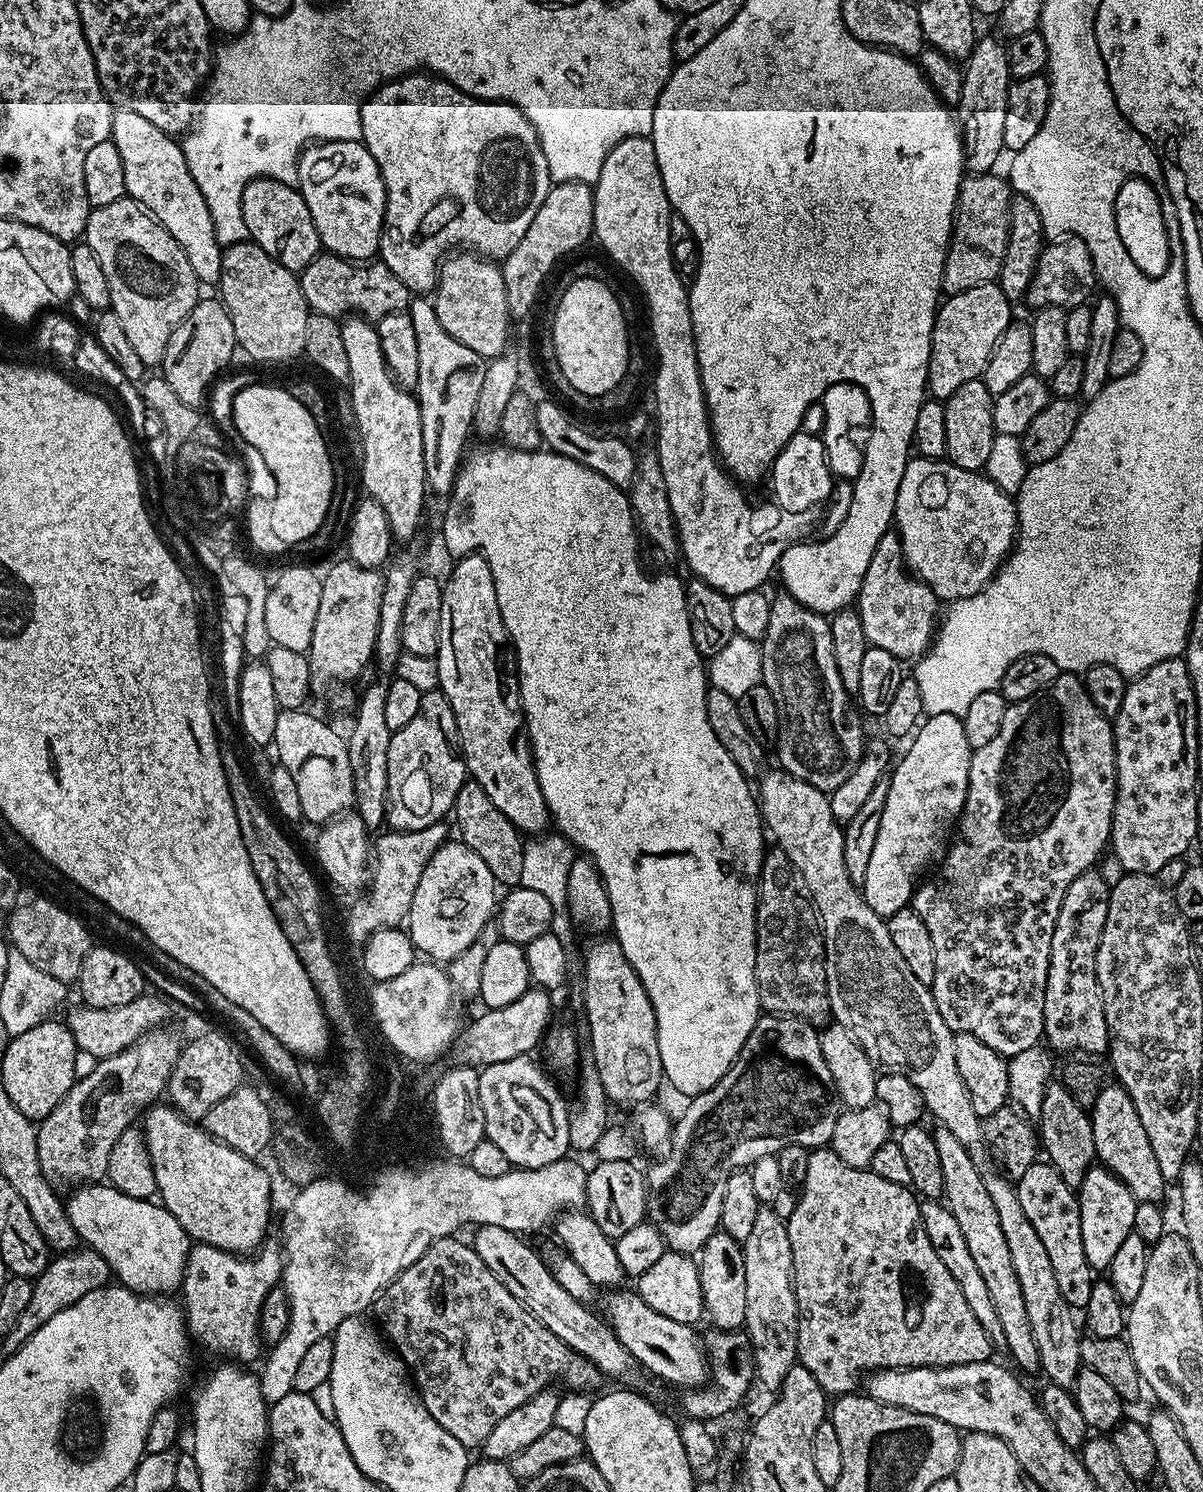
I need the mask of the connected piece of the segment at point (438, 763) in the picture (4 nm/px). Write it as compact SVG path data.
M430 690L424 692L422 698L422 706L418 706L418 714L414 714L412 721L406 726L402 726L402 730L392 733L390 738L390 750L386 750L386 798L384 799L384 818L389 829L398 832L409 832L410 830L426 830L426 826L434 826L441 823L445 819L444 815L451 813L456 807L456 799L458 798L458 790L462 790L466 779L466 769L464 767L464 758L462 755L462 745L458 738L458 726L454 718L454 710L450 706L450 702L444 697L444 693L439 690Z

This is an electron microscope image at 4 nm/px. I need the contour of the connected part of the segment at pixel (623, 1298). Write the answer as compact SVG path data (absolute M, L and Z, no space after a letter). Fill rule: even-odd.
M635 1290L614 1293L608 1304L606 1319L618 1342L626 1346L637 1365L645 1368L650 1375L668 1384L677 1384L680 1390L695 1390L705 1383L709 1375L706 1348L701 1337L700 1340L696 1337L697 1329L693 1325L674 1322L674 1318L666 1318L666 1314L650 1310L650 1306L642 1302L639 1292Z

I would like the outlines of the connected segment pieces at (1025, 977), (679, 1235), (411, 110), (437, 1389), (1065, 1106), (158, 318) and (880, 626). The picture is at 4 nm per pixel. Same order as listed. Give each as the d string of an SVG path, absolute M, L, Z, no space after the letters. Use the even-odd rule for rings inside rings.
M1061 672L1060 677L1045 692L1009 703L998 734L991 742L986 742L986 746L973 751L968 793L958 821L958 835L945 852L942 863L935 869L936 876L929 875L912 893L910 905L918 914L918 918L926 922L926 930L934 942L934 982L930 987L934 1002L938 1006L938 1014L942 1014L946 1026L952 1033L974 1034L978 1042L986 1042L990 1050L1005 1058L1022 1054L1022 1050L1030 1050L1041 1043L1044 1034L1044 991L1050 966L1054 926L1058 922L1058 910L1062 910L1062 898L1066 898L1070 882L1089 871L1101 859L1100 851L1103 848L1105 851L1109 847L1115 801L1116 747L1112 720L1105 716L1102 710L1098 710L1098 706L1086 690L1083 679L1077 673Z
M779 1014L761 1015L730 1070L710 1090L691 1097L685 1104L688 1105L680 1121L671 1125L666 1141L668 1153L646 1168L647 1219L660 1231L671 1251L685 1254L699 1253L707 1239L720 1228L722 1194L726 1192L726 1178L732 1172L747 1169L763 1156L777 1155L791 1144L801 1144L809 1150L825 1147L831 1141L842 1111L830 1066L822 1058L817 1025Z
M409 74L377 88L361 106L360 140L370 150L374 162L378 162L378 170L382 174L386 190L386 210L380 235L379 259L387 268L394 270L394 274L398 274L402 282L406 282L409 293L412 294L428 294L435 289L438 269L449 250L461 248L493 262L503 261L504 257L512 253L514 246L522 242L522 234L526 234L530 222L534 222L538 206L546 202L546 194L554 183L546 162L546 154L540 145L540 135L536 133L526 114L522 114L522 110L518 110L513 104L504 103L503 100L480 100L477 96L458 90L448 80L441 80L435 74Z
M450 1235L441 1240L435 1240L424 1251L422 1258L418 1258L410 1267L398 1273L396 1279L376 1297L374 1301L376 1317L374 1320L382 1329L383 1335L390 1341L391 1347L410 1369L420 1396L424 1399L426 1410L430 1410L434 1422L438 1422L438 1426L442 1426L442 1430L446 1430L446 1434L454 1434L454 1438L458 1438L458 1442L462 1442L464 1448L475 1450L483 1445L490 1430L494 1430L494 1426L498 1426L498 1422L502 1422L502 1418L506 1418L506 1414L510 1414L510 1410L518 1410L518 1406L522 1406L522 1402L545 1391L551 1385L548 1384L551 1380L556 1380L561 1376L564 1379L565 1389L590 1390L588 1388L594 1387L599 1380L602 1380L602 1374L584 1356L567 1348L557 1336L550 1334L550 1330L546 1330L546 1326L542 1326L542 1322L538 1322L538 1318L534 1318L534 1314L527 1312L522 1306L522 1302L518 1302L518 1298L514 1298L514 1294L510 1294L510 1290L506 1290L506 1286L502 1286L502 1282L498 1282L498 1278L494 1278L494 1274L490 1274L486 1262L482 1262L482 1258L478 1258L471 1243L464 1241L463 1244L462 1241L456 1239L460 1238Z
M1062 1082L1049 1083L1048 1089L1044 1091L1038 1117L1038 1136L1042 1141L1043 1155L1045 1152L1048 1155L1045 1157L1058 1170L1058 1174L1062 1174L1062 1182L1074 1190L1079 1189L1096 1160L1092 1117L1089 1109L1083 1108Z
M131 198L110 202L110 206L92 208L88 213L83 239L90 246L90 250L98 254L98 262L102 262L106 282L110 282L110 310L118 314L122 327L126 329L126 339L134 345L138 358L142 358L146 366L163 365L166 342L170 342L170 334L174 334L182 318L190 314L190 310L202 296L202 285L196 279L184 248L174 242L174 238L153 218L151 212L147 212L139 202Z
M889 530L878 542L870 558L870 566L866 566L858 597L862 630L869 645L890 650L890 654L894 654L901 662L923 656L936 635L941 608L941 601L937 600L934 590L930 590L930 586L908 571L904 564L900 537L895 531Z

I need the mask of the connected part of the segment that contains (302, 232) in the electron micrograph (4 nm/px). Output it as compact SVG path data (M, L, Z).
M272 179L252 180L242 192L242 217L251 243L266 250L266 254L286 266L286 270L299 274L306 266L310 266L315 256L321 255L318 230L314 230L314 218L310 218L310 210L295 187Z

